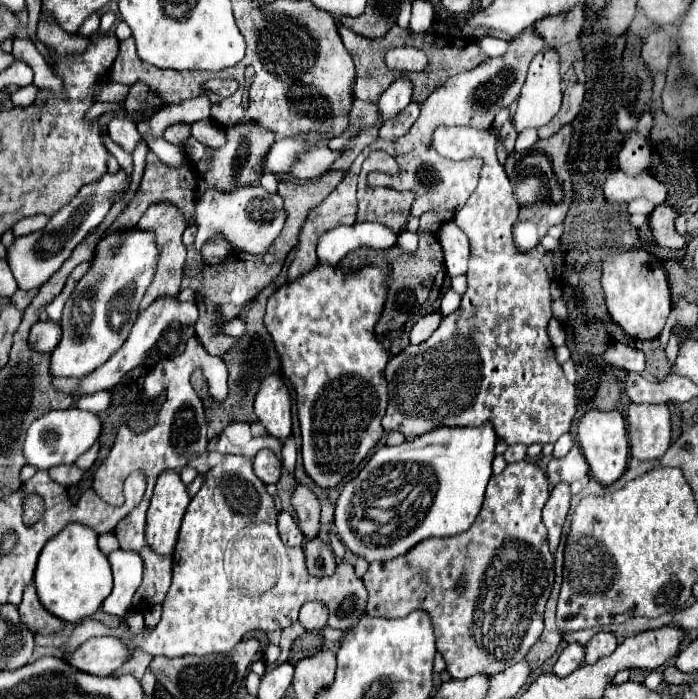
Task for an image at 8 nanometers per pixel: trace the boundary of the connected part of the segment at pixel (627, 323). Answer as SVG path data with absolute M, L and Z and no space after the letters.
M642 248L612 252L602 260L604 300L612 320L634 340L654 340L662 332L670 310L672 294L664 264Z

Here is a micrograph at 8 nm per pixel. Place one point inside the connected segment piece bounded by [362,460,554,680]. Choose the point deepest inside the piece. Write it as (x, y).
(483, 590)

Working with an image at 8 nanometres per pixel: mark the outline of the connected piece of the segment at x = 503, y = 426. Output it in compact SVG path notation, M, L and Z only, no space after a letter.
M442 126L434 132L434 148L446 158L460 160L465 156L482 156L484 170L478 192L456 214L454 222L470 240L468 260L468 290L456 312L442 318L434 334L418 344L404 348L386 364L388 380L388 410L382 420L384 430L398 430L402 434L420 436L440 426L480 426L492 422L498 438L508 444L548 444L556 442L560 434L570 432L577 410L575 386L569 386L564 372L556 361L554 347L548 338L548 320L552 318L550 278L544 264L520 252L512 242L512 224L518 218L518 208L512 204L508 192L508 176L496 158L496 136L492 130L472 126Z

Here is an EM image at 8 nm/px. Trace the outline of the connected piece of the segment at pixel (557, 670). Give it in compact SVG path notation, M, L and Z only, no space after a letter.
M570 642L564 652L560 654L556 666L554 666L554 674L558 676L568 676L570 672L574 672L576 668L580 668L584 664L584 644L578 642Z

